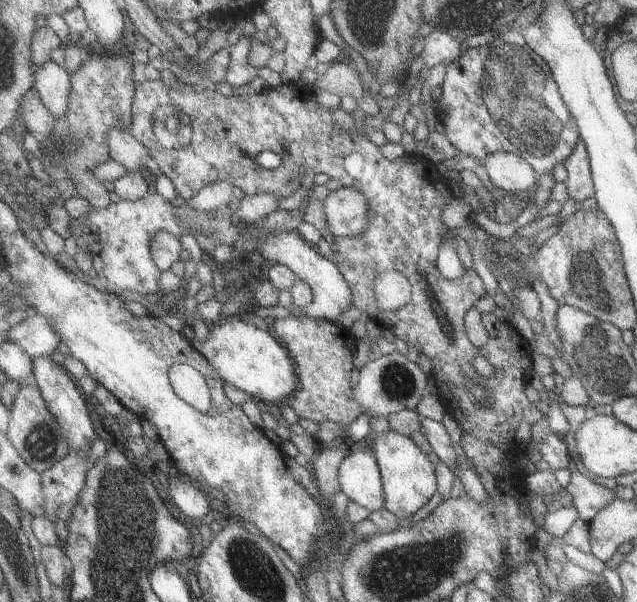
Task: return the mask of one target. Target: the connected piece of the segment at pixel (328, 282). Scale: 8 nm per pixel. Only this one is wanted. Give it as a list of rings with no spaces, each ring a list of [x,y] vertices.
[[[283,232],[269,234],[267,241],[260,250],[271,263],[279,263],[290,267],[299,279],[306,281],[314,291],[315,301],[304,309],[296,309],[287,304],[287,309],[276,309],[278,317],[293,317],[300,315],[312,318],[325,318],[332,322],[339,322],[344,313],[347,313],[355,305],[355,293],[351,289],[351,283],[343,275],[337,263],[320,255],[319,251],[308,241],[305,241],[298,232]]]

